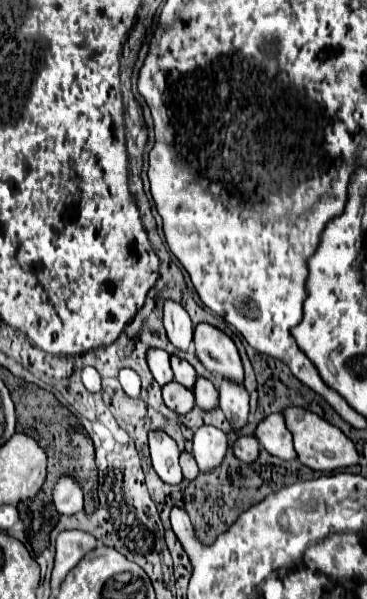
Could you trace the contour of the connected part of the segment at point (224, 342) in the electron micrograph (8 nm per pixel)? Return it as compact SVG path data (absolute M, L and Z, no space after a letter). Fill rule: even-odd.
M199 323L195 327L195 349L197 349L197 359L215 377L233 383L243 383L241 357L231 337L227 337L223 331L207 323Z

